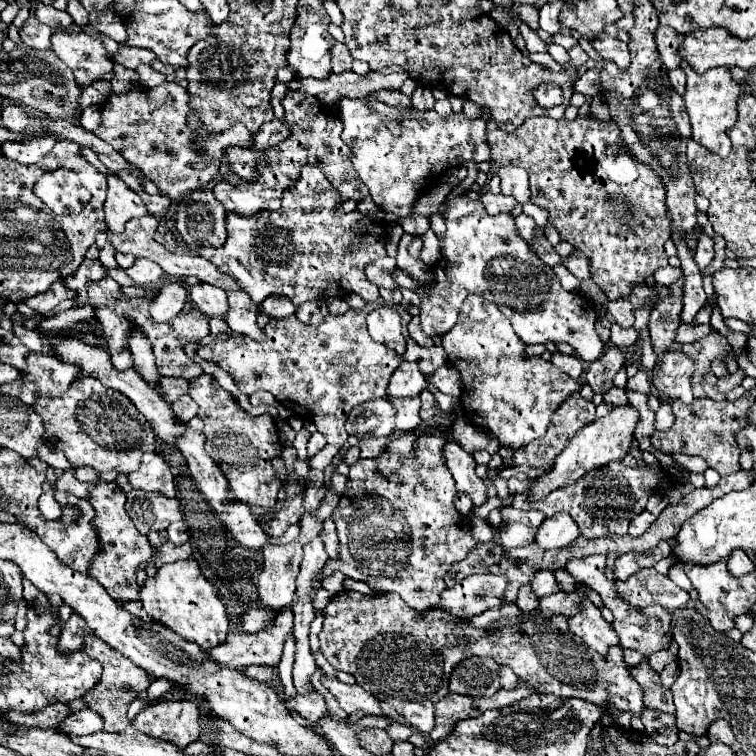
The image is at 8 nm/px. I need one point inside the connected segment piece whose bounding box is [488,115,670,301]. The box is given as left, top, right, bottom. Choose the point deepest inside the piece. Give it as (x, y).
(616, 215)

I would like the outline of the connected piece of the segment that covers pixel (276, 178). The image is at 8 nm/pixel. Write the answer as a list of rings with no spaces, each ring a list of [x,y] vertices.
[[[288,91],[286,97],[282,99],[282,107],[286,111],[286,123],[290,125],[292,135],[290,135],[290,139],[274,145],[274,149],[266,149],[262,153],[260,163],[268,163],[270,167],[259,165],[256,181],[247,181],[240,187],[230,185],[230,195],[228,195],[228,181],[218,181],[212,187],[218,201],[222,205],[226,205],[226,211],[234,211],[238,215],[254,215],[258,211],[280,209],[284,189],[287,190],[298,179],[304,165],[320,167],[322,173],[326,175],[326,179],[334,185],[334,189],[340,191],[342,201],[352,199],[352,201],[360,203],[364,197],[368,197],[368,189],[366,189],[366,185],[362,185],[362,181],[350,161],[350,149],[340,139],[342,121],[338,121],[338,113],[332,107],[326,109],[316,97],[306,95],[302,91]]]

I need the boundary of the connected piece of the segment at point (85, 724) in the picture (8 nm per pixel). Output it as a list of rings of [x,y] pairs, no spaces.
[[[84,709],[84,711],[74,711],[70,717],[66,717],[58,731],[64,733],[64,735],[90,735],[90,733],[98,733],[102,731],[102,725],[104,725],[104,719],[94,713],[92,709]]]

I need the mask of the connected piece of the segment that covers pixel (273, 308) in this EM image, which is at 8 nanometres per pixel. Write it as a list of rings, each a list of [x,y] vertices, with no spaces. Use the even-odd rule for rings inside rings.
[[[268,297],[264,303],[260,303],[260,311],[266,313],[268,317],[286,317],[286,315],[294,315],[296,307],[294,303],[290,303],[288,297]]]

